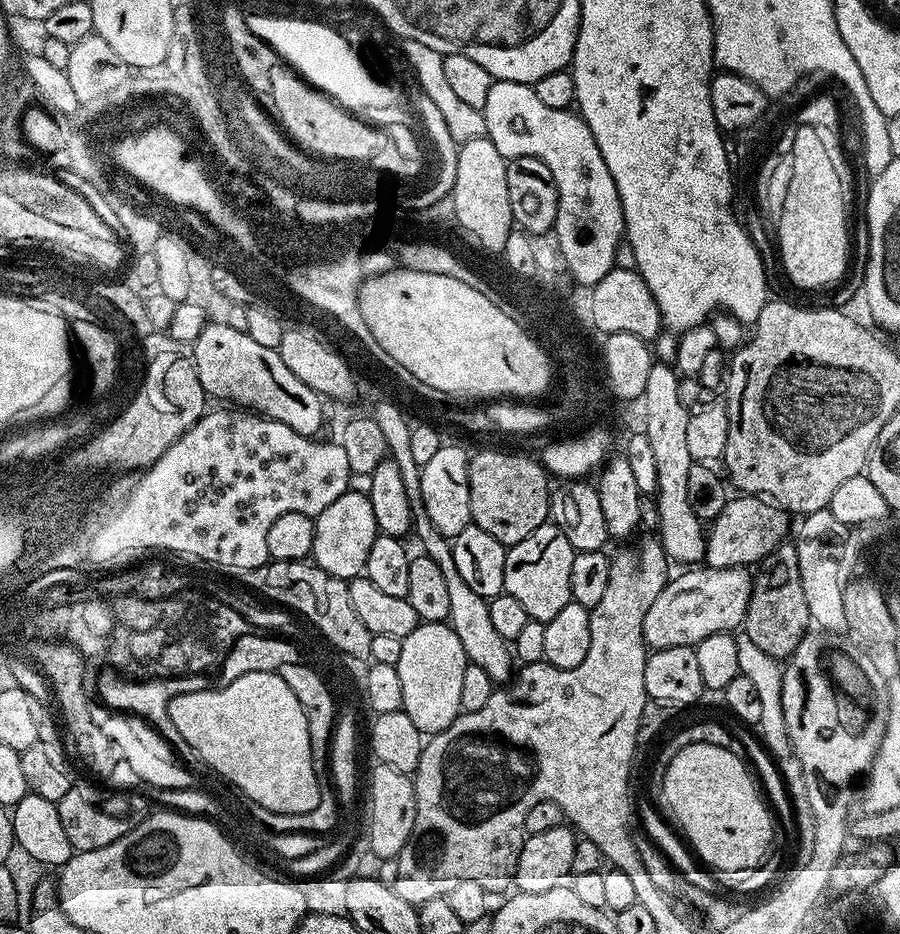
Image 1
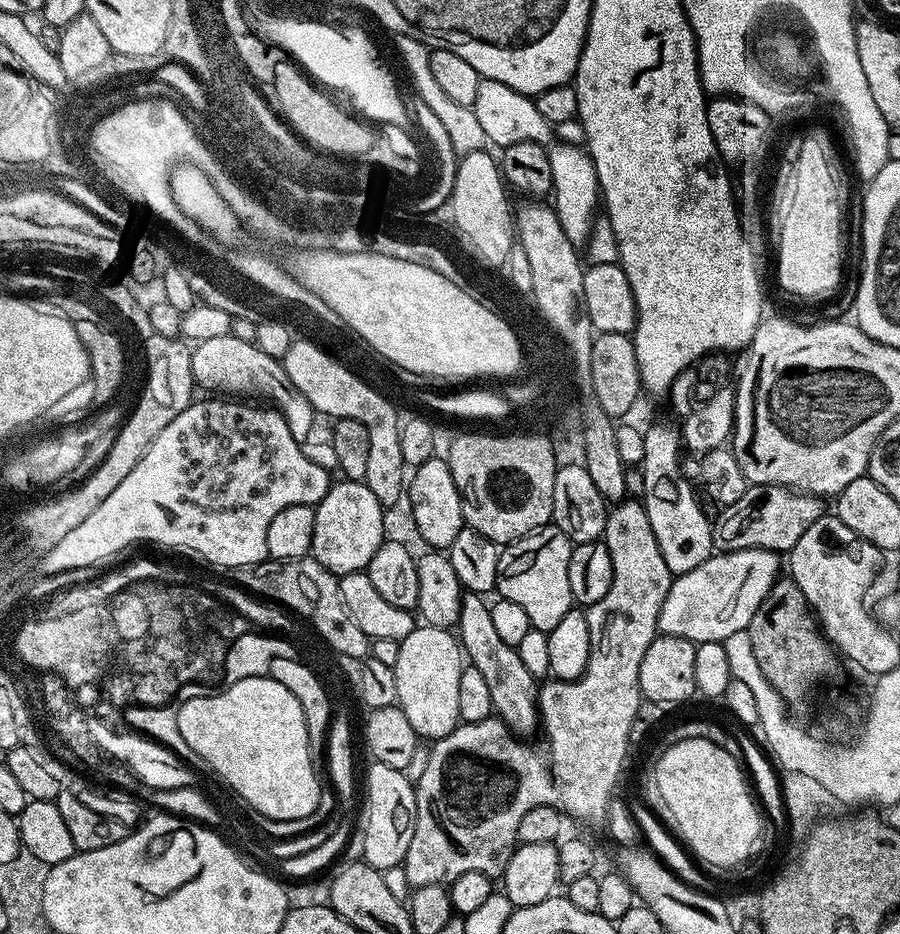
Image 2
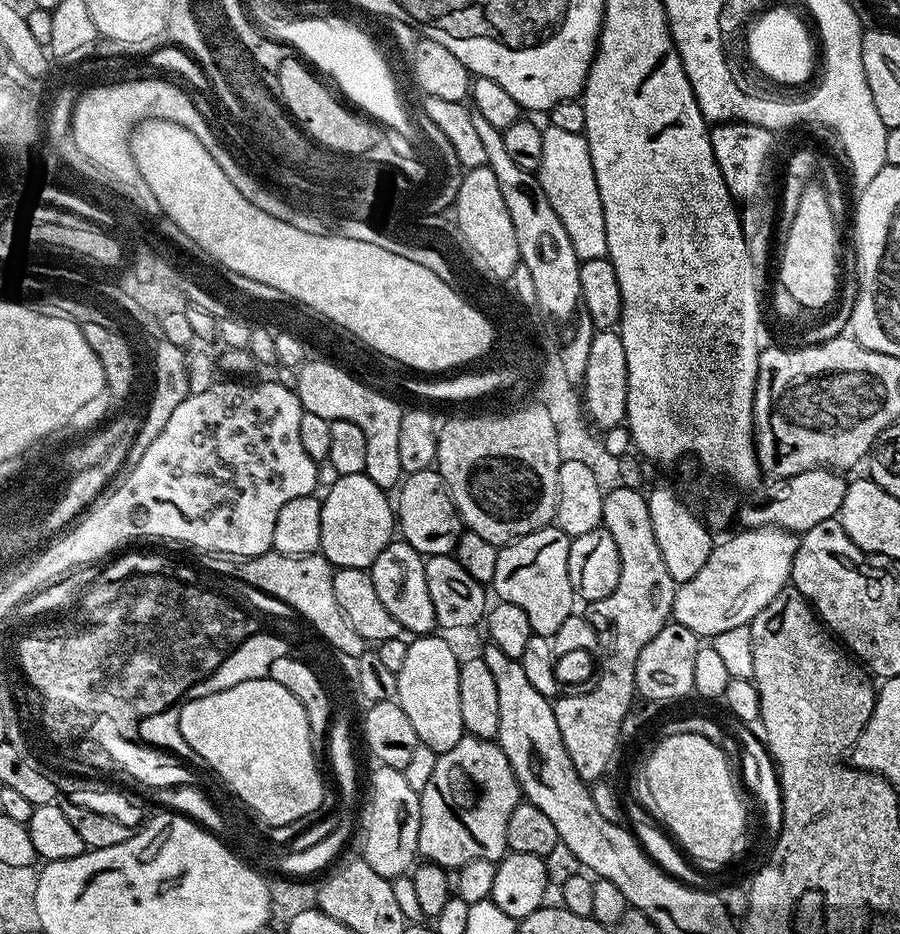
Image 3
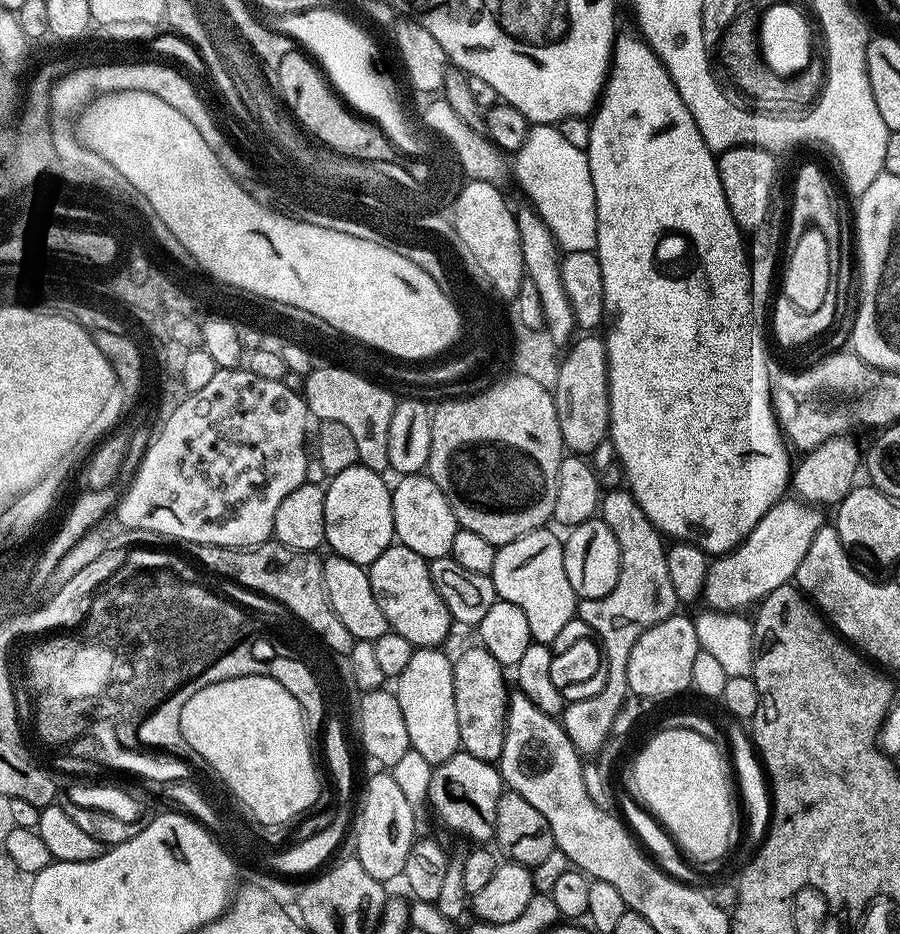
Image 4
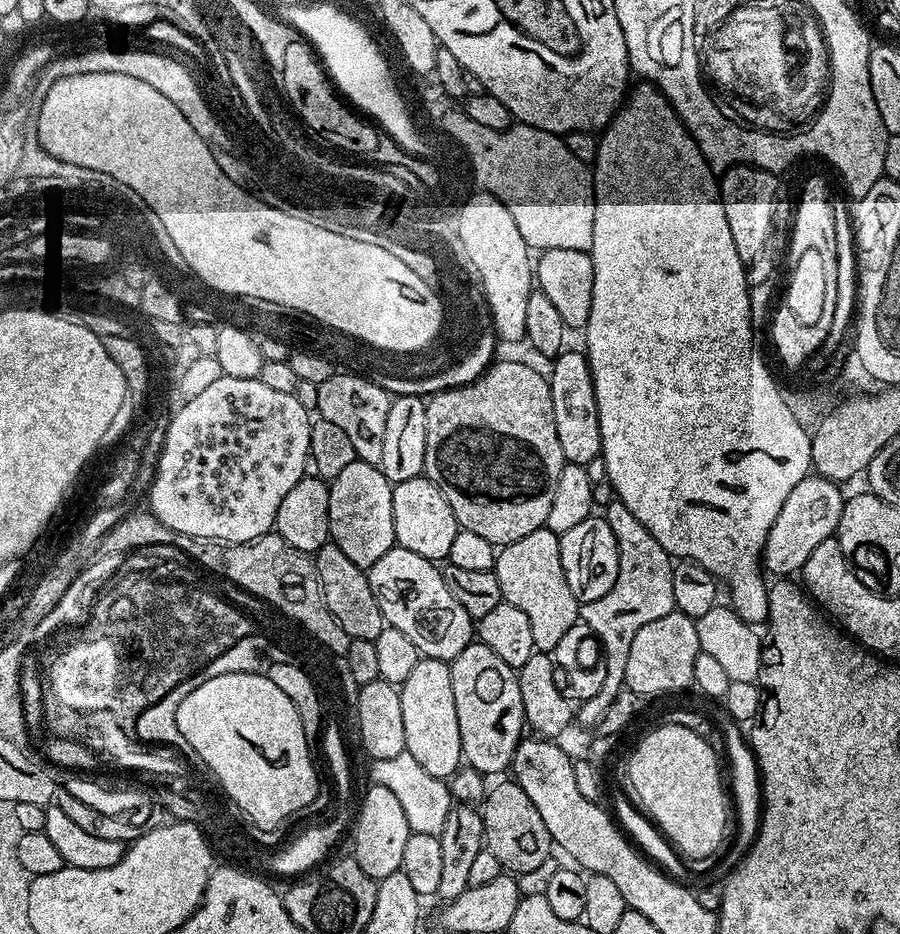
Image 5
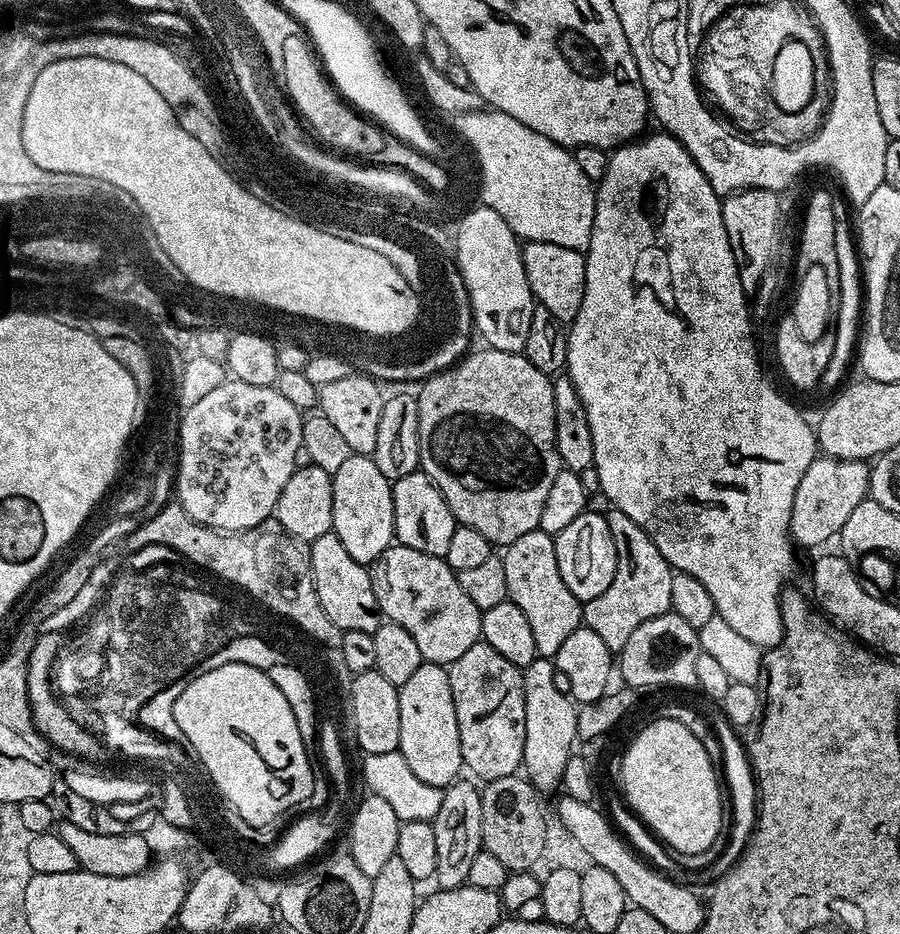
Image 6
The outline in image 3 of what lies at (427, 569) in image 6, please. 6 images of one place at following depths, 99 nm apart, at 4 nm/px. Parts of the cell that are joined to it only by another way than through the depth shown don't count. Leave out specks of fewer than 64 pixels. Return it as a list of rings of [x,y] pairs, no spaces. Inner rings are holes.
[[[396,538],[378,554],[370,569],[374,590],[378,590],[382,606],[386,606],[394,622],[398,622],[405,633],[412,632],[413,637],[427,636],[437,627],[434,604],[430,602],[430,590],[426,587],[424,562],[425,557],[403,539]]]

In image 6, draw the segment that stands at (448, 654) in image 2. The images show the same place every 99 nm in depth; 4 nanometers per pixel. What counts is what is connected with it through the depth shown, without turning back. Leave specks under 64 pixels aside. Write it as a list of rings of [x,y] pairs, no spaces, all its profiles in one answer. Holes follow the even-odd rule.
[[[427,662],[398,688],[400,697],[400,746],[398,751],[420,782],[446,789],[461,775],[464,759],[460,749],[458,718],[454,714],[454,694],[450,690],[448,670],[442,664]]]

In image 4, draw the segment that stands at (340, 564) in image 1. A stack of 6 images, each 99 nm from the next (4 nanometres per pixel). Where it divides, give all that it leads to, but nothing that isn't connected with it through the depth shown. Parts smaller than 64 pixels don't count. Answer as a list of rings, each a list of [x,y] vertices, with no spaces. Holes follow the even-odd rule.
[[[355,464],[350,470],[342,470],[342,474],[331,477],[324,488],[324,497],[326,498],[326,534],[324,535],[327,547],[332,547],[331,551],[337,556],[346,558],[350,562],[355,564],[363,564],[365,566],[373,564],[378,558],[378,554],[382,554],[382,550],[386,550],[389,546],[394,543],[394,522],[392,521],[392,494],[389,485],[384,485],[385,477],[381,473],[365,468],[363,464]]]

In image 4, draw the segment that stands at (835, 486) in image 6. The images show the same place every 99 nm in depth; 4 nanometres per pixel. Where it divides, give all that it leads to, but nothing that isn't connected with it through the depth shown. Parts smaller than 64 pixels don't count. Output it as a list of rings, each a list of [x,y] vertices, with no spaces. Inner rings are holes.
[[[781,498],[734,551],[711,561],[702,597],[709,609],[718,612],[744,610],[747,604],[755,605],[795,577],[802,558],[806,558],[806,550],[810,550],[825,520],[820,513],[823,511],[815,503],[788,499]]]

